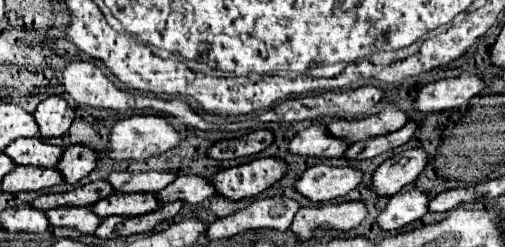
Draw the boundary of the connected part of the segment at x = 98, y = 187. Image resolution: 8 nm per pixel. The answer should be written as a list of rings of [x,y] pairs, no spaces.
[[[94,181],[74,191],[68,191],[68,207],[88,207],[110,193],[112,193],[112,187],[108,187],[106,181]]]

